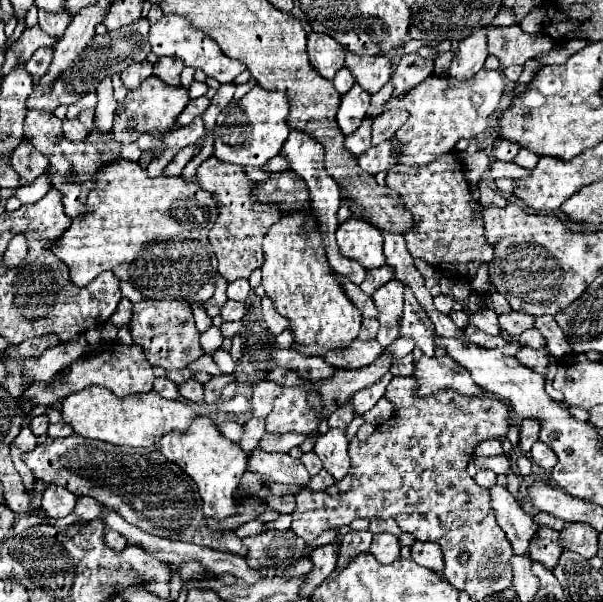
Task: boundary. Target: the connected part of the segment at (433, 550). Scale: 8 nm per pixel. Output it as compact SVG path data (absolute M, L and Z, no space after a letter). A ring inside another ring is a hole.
M415 542L411 548L411 558L421 566L431 568L439 576L443 574L443 556L441 556L441 548L437 548L437 544Z

